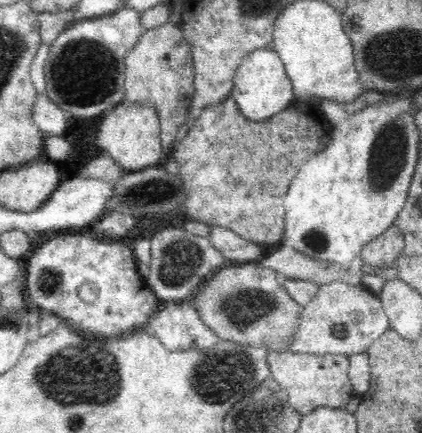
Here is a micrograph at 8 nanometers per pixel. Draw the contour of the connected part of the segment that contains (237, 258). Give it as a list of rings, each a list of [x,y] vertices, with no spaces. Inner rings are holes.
[[[212,226],[209,238],[214,248],[218,249],[231,263],[255,263],[265,255],[264,245],[244,239],[224,227]]]

